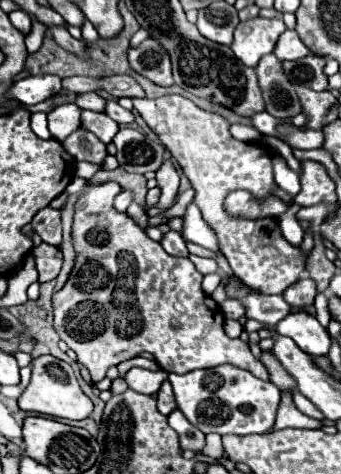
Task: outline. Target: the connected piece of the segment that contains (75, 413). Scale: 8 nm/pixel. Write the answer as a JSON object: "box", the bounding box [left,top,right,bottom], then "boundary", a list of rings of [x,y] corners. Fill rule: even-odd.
{"box":[19,356,93,420],"boundary":[[[39,356],[31,362],[31,366],[33,366],[31,382],[19,398],[21,410],[37,412],[37,414],[53,416],[53,418],[67,418],[67,420],[83,420],[83,418],[91,416],[93,402],[81,390],[79,382],[73,374],[73,368],[67,362],[63,362],[55,356]]]}

